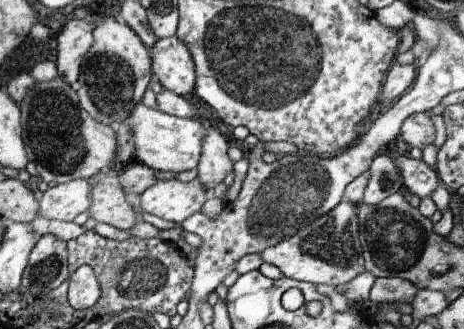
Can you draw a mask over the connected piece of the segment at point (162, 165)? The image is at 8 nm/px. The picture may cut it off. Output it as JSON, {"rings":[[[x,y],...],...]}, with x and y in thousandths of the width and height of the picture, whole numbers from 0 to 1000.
{"rings":[[[302,307],[289,343],[274,359],[272,377],[282,389],[289,441],[284,489],[319,502],[334,520],[358,523],[414,517],[431,489],[433,426],[442,416],[444,374],[429,356],[403,362],[364,350]]]}

